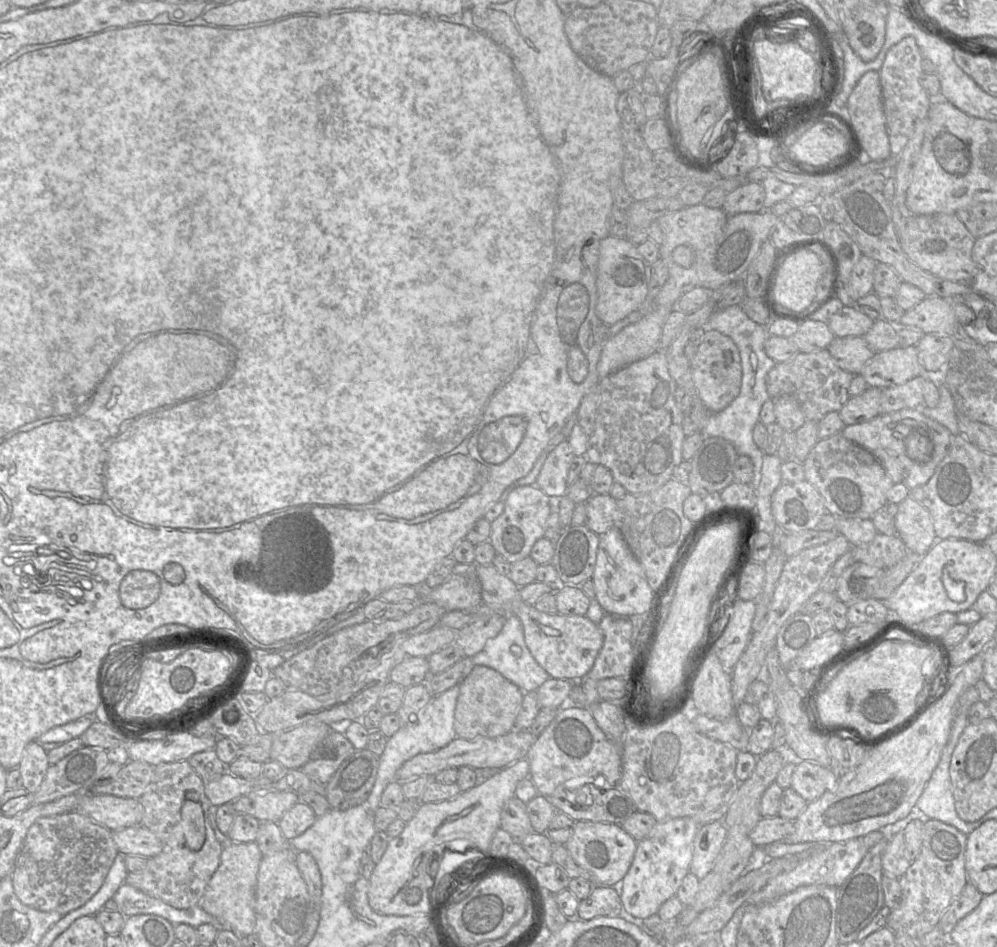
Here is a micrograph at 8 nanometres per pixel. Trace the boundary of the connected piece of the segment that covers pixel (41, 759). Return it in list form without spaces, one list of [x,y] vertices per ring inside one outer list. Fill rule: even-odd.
[[[38,741],[28,743],[23,751],[18,769],[22,776],[23,786],[30,793],[35,793],[40,787],[50,763],[47,751]]]

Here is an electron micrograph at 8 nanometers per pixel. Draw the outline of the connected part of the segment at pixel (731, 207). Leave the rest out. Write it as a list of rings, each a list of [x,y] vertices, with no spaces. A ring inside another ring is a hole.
[[[760,182],[741,185],[726,194],[721,206],[727,215],[743,212],[758,212],[763,207],[765,191]]]

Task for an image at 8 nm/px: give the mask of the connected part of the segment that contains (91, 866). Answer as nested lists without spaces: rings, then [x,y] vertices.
[[[66,812],[58,815],[41,817],[37,819],[28,829],[23,845],[17,856],[15,866],[12,871],[12,882],[16,896],[26,906],[34,908],[40,911],[55,911],[62,915],[66,915],[70,911],[73,911],[83,906],[88,900],[90,900],[102,886],[116,856],[119,851],[113,840],[113,831],[107,827],[97,823],[93,819],[89,818],[78,812]]]

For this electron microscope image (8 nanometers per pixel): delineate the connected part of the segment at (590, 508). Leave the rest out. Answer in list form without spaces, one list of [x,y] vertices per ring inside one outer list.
[[[593,494],[586,501],[585,525],[597,535],[614,527],[616,500],[610,494]]]

